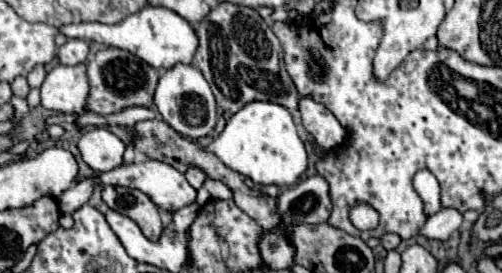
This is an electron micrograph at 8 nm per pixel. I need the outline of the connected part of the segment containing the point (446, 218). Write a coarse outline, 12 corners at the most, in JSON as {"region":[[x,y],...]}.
{"region":[[441,208],[427,218],[421,234],[447,240],[459,230],[461,212]]}

